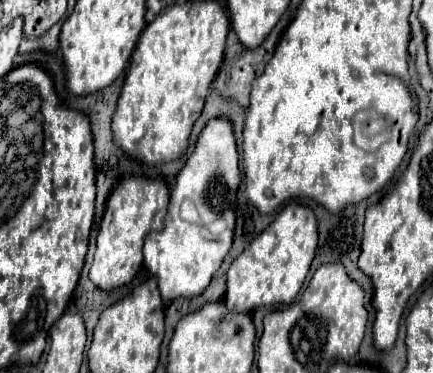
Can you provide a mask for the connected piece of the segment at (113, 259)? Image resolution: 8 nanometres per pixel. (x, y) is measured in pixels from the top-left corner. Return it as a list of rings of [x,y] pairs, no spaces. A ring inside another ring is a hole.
[[[130,175],[112,189],[112,193],[106,201],[106,211],[104,211],[102,223],[100,223],[94,263],[88,273],[90,281],[98,289],[112,291],[116,287],[128,285],[134,279],[136,271],[142,265],[144,237],[150,231],[160,231],[160,227],[164,225],[168,201],[170,201],[170,191],[162,179]]]

